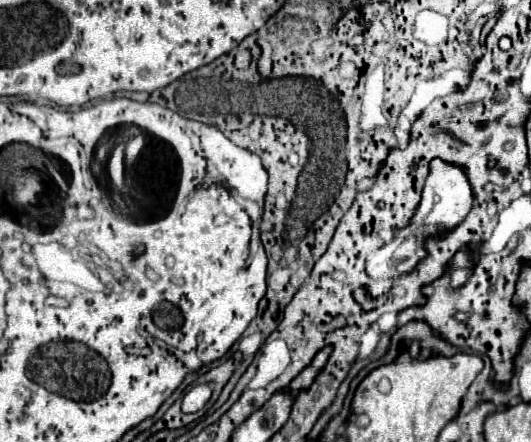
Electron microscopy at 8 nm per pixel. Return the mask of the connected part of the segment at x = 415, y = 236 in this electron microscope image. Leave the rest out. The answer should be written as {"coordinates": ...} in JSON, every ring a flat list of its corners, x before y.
{"coordinates":[[432,158,430,172,428,172,428,178,426,178,426,186,424,186,424,192,422,192,422,200,416,208,412,222,406,228,398,230,394,234,392,242,382,246,376,254,372,254,366,260,368,276,370,278,396,278,396,276,412,272,416,262,426,256,426,252,422,248,424,238,430,236,430,234,454,228,456,224,460,224,460,220,464,220,468,216,470,208,472,208,472,186,468,182,464,166,444,162,440,158]]}

